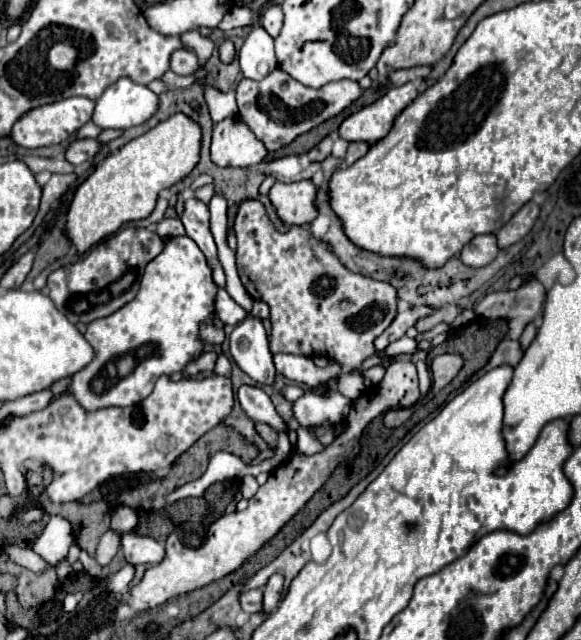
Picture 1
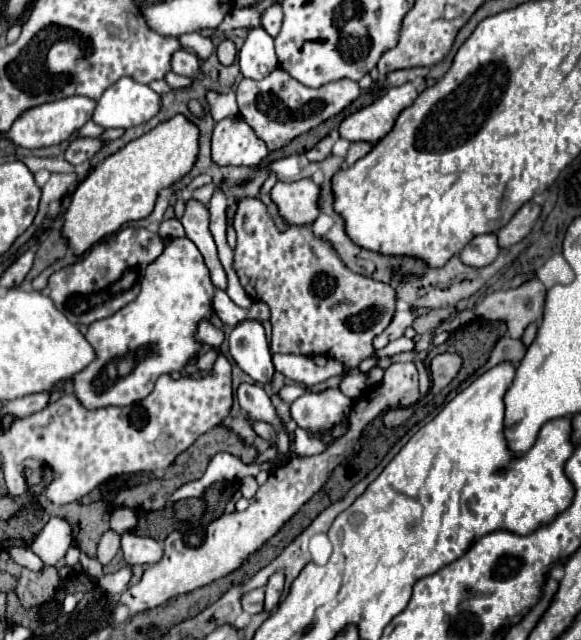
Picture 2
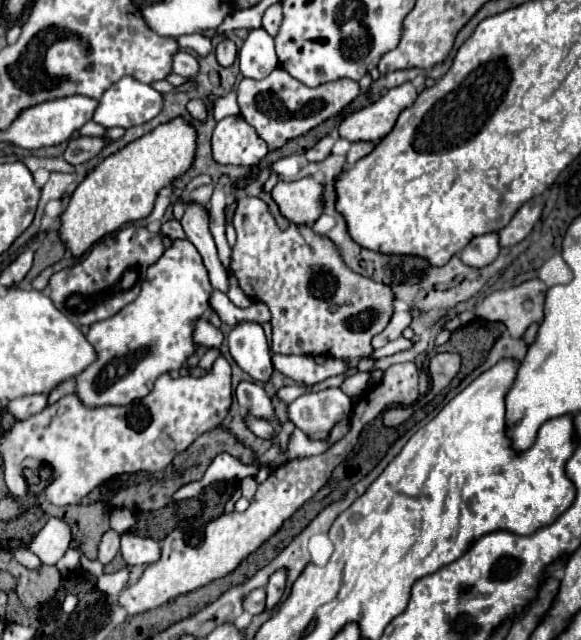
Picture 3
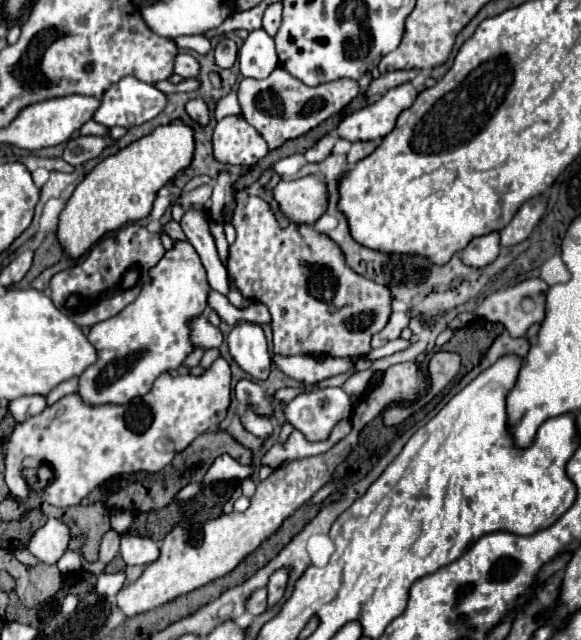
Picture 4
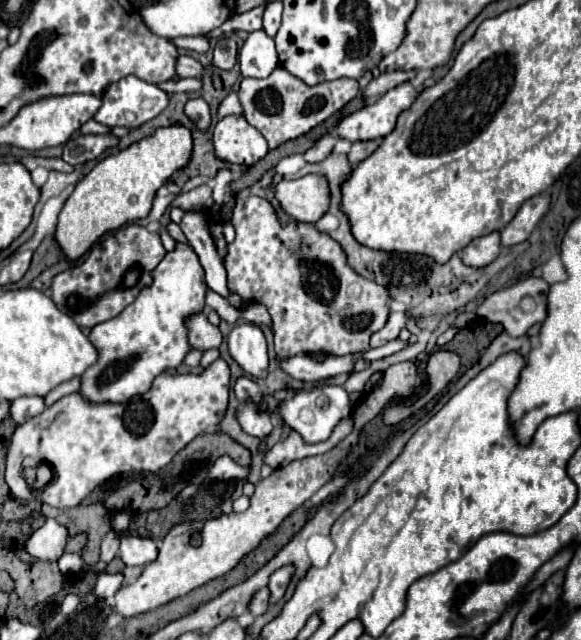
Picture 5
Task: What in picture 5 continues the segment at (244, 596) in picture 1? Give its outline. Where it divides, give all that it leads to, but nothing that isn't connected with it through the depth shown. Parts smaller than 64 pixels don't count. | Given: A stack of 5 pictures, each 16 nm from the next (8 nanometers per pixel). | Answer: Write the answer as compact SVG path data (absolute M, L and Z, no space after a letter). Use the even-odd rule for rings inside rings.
M262 588L260 592L256 592L256 596L252 596L252 600L248 602L248 612L254 616L260 616L268 610L268 588Z

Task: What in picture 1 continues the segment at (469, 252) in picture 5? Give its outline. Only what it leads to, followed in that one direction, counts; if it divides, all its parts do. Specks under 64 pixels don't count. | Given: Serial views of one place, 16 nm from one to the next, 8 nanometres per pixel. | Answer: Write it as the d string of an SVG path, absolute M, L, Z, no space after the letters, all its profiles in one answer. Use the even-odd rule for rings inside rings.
M484 234L484 236L476 236L474 240L470 240L462 252L460 252L460 260L466 266L472 268L482 268L486 264L490 264L498 254L498 246L496 246L496 236L494 234Z

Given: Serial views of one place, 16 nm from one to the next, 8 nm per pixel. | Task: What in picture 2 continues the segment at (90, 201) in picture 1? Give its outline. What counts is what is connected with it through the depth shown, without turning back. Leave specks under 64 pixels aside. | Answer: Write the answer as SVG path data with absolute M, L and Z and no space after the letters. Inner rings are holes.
M176 114L170 120L160 122L156 128L152 128L144 136L128 142L118 152L110 154L104 162L100 162L90 172L90 176L84 182L80 182L80 186L74 190L70 206L64 212L62 234L64 238L68 238L68 244L74 248L74 252L80 256L90 246L100 242L104 236L114 234L122 224L146 218L154 210L158 192L164 188L170 188L194 168L194 164L198 162L198 140L200 140L200 128L192 120L188 120L184 114Z

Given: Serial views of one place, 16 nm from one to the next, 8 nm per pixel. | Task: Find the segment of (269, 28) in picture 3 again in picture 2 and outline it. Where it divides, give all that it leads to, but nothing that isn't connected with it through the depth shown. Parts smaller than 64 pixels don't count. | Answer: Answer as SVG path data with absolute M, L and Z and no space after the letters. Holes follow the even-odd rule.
M272 4L272 6L262 14L262 28L264 28L272 38L276 38L278 32L280 32L280 28L282 28L282 18L284 18L284 14L282 14L280 4Z

